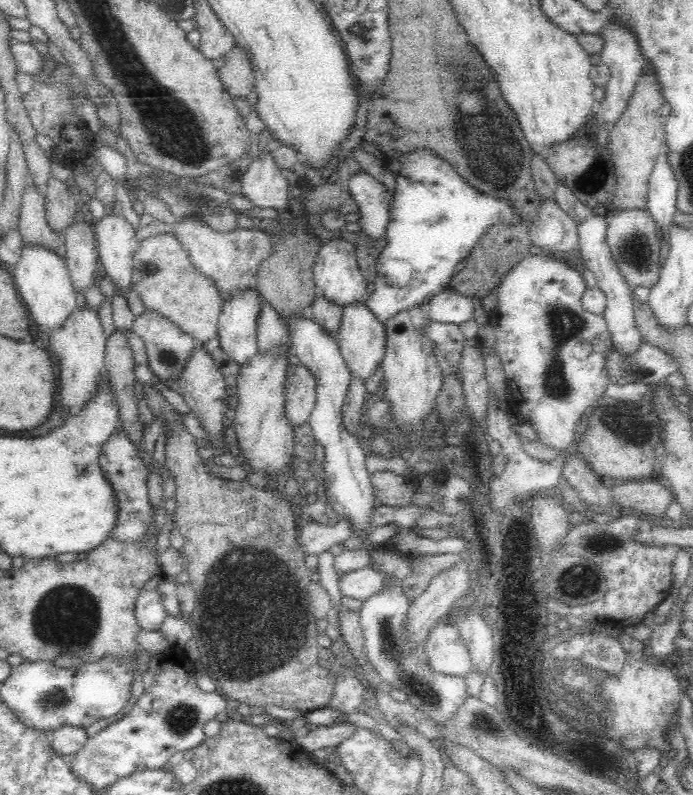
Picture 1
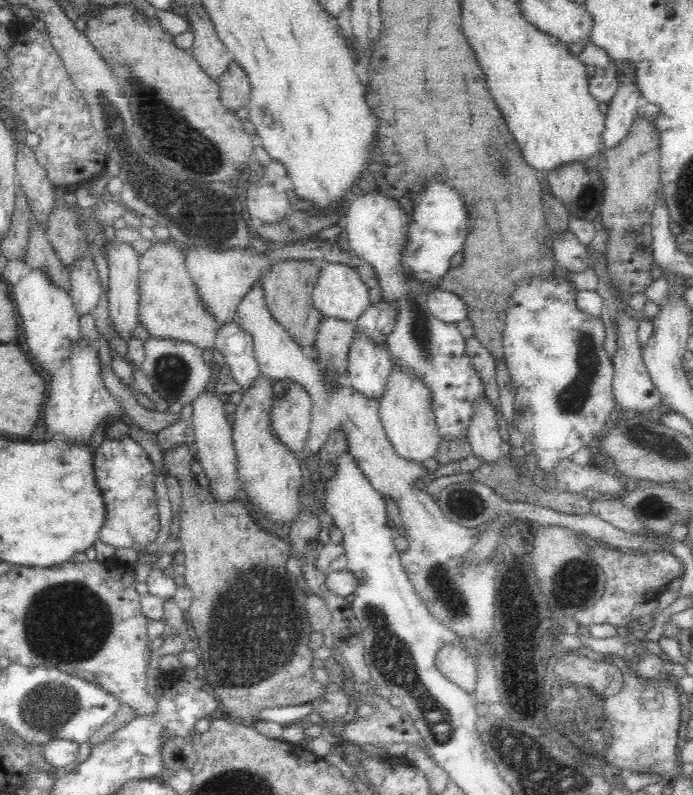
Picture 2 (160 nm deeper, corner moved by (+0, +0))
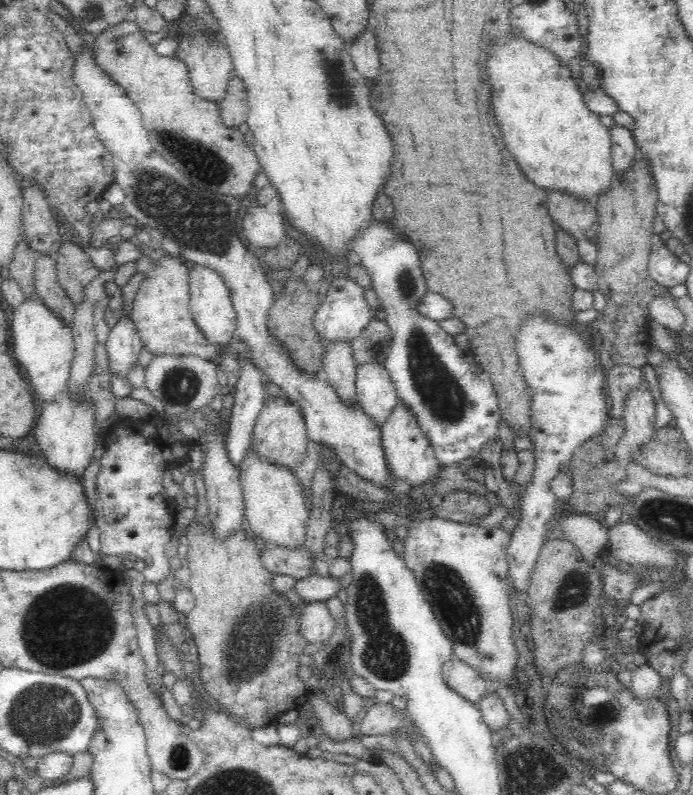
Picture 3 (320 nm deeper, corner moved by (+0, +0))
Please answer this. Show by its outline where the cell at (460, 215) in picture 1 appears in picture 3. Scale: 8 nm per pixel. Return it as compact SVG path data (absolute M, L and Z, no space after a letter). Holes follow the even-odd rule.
M373 318L370 324L351 342L352 358L356 366L366 363L383 364L391 347L387 322Z

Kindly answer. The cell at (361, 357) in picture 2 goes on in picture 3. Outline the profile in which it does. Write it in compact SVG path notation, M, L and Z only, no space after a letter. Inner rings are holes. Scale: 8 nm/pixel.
M366 363L356 367L356 402L362 411L382 428L399 398L383 364Z

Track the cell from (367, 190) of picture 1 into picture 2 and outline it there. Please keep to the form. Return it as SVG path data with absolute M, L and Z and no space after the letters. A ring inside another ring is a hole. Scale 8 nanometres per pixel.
M368 191L359 197L352 195L348 212L343 224L347 231L347 240L352 252L374 269L377 285L382 294L382 300L395 304L395 326L387 338L387 350L393 367L406 369L412 377L422 379L422 383L430 389L430 407L434 411L434 423L438 429L441 441L451 441L467 436L468 426L473 418L475 404L485 398L485 384L481 376L475 371L472 361L465 349L465 338L462 337L455 323L438 320L430 312L429 298L434 288L429 288L427 282L421 282L411 272L401 266L401 252L407 243L409 220L406 212L396 199L382 191Z

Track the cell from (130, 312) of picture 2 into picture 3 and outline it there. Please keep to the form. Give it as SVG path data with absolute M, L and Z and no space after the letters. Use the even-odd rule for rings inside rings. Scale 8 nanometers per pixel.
M122 315L110 329L105 341L110 374L114 373L127 379L127 374L139 363L142 347L140 335L132 319Z

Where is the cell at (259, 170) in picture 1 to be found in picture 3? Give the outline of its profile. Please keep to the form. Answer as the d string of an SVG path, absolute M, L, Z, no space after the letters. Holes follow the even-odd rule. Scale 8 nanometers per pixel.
M254 204L243 218L243 232L250 246L266 252L278 246L289 235L282 213L272 213L266 207Z

